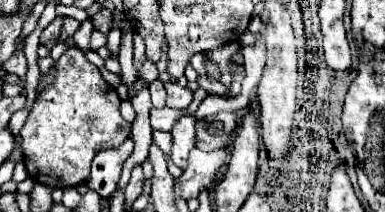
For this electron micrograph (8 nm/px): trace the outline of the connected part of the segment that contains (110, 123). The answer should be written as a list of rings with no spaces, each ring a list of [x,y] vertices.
[[[69,47],[65,55],[61,55],[61,59],[55,63],[55,69],[57,73],[53,83],[43,93],[37,95],[35,105],[19,135],[21,135],[21,149],[29,177],[37,183],[63,189],[85,183],[85,179],[89,177],[91,161],[95,157],[95,149],[99,145],[103,145],[105,149],[121,145],[131,135],[131,125],[119,113],[121,99],[117,91],[101,77],[97,67],[87,61],[83,51],[79,51],[77,47]]]

